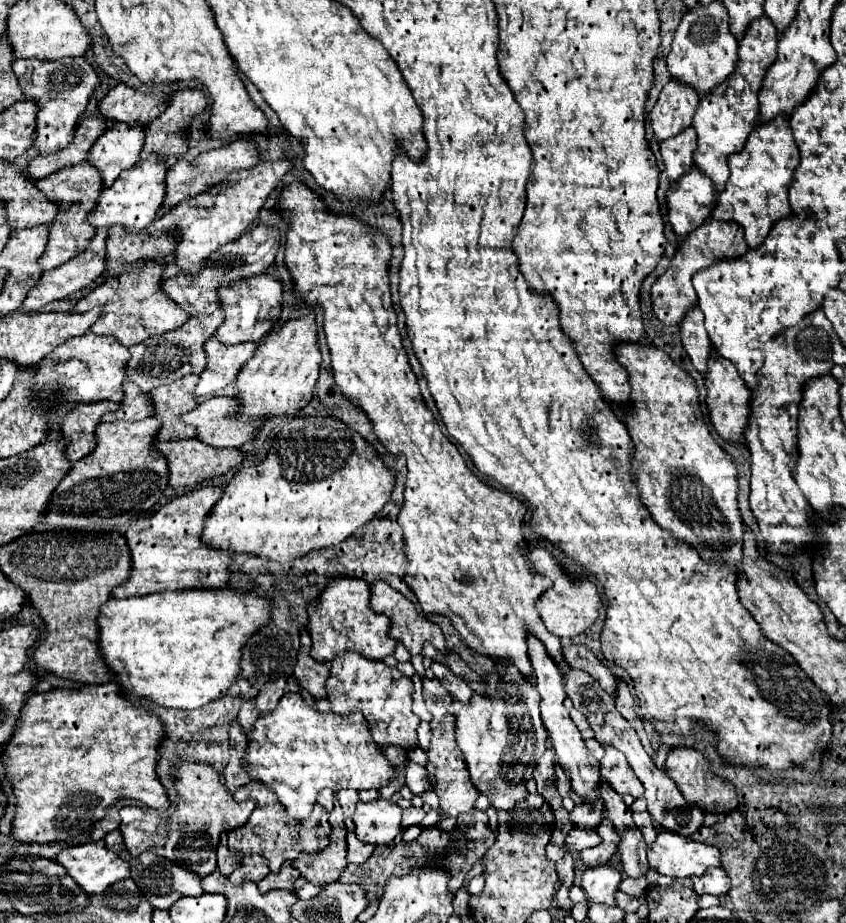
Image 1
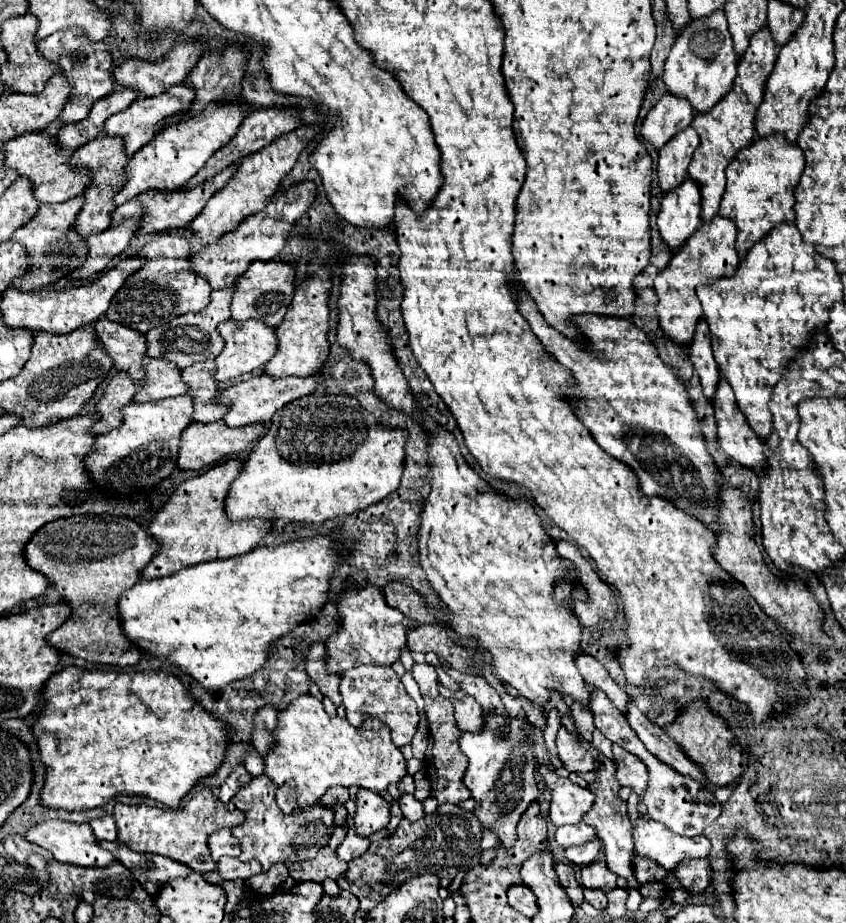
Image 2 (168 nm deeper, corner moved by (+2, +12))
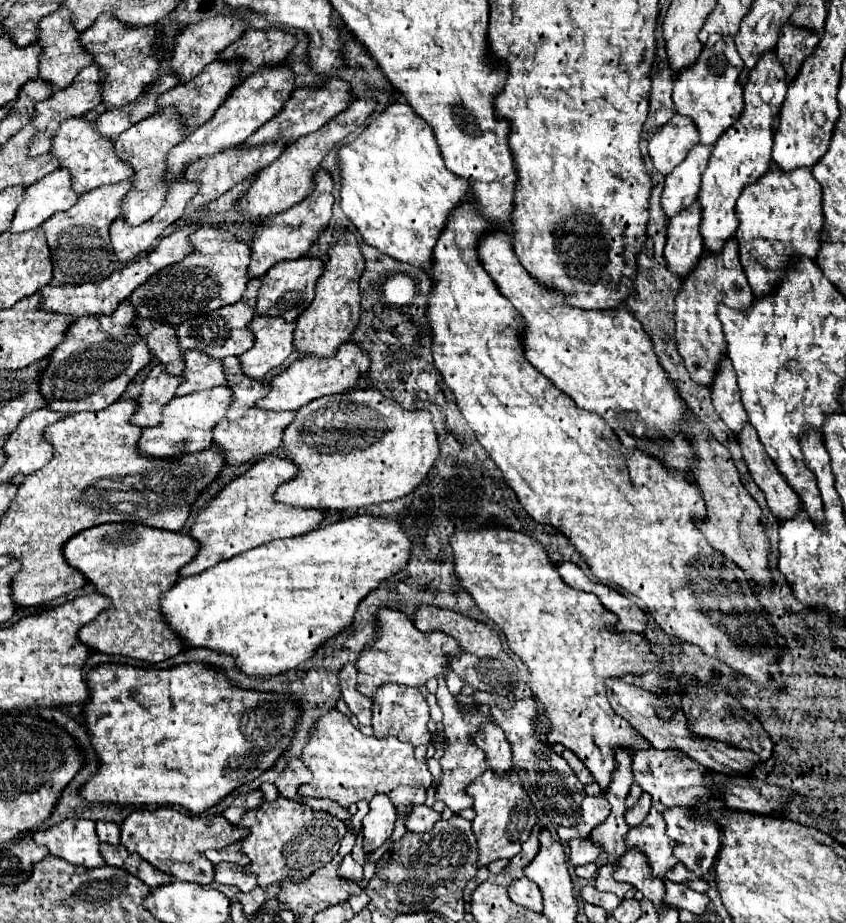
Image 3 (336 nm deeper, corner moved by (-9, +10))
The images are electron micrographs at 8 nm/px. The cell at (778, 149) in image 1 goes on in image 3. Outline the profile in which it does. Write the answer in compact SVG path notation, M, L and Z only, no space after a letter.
M796 169L790 173L770 171L764 179L760 179L760 183L748 185L736 203L736 217L740 221L736 231L740 263L758 299L770 295L772 289L782 283L790 267L788 263L794 257L808 257L816 261L824 215L820 183L816 183L810 169Z

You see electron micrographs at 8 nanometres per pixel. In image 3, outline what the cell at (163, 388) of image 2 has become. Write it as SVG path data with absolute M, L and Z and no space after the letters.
M184 351L186 369L184 369L184 383L178 387L176 395L186 395L192 391L212 389L218 385L226 385L224 379L224 361L212 359L202 351Z

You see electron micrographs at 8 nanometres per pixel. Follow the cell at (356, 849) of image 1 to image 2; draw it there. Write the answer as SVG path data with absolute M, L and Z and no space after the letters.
M347 819L347 835L341 841L341 845L337 847L337 857L341 857L341 861L349 863L349 861L357 859L359 855L363 855L369 849L369 845L371 845L371 839L357 835L353 829L353 821Z

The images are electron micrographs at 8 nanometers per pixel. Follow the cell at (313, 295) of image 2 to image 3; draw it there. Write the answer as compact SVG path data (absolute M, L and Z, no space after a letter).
M352 233L340 235L340 239L328 249L328 261L324 275L316 283L316 297L310 307L298 317L294 331L294 347L300 355L332 357L334 351L352 337L360 321L360 289L358 281L364 271L364 257L358 241Z

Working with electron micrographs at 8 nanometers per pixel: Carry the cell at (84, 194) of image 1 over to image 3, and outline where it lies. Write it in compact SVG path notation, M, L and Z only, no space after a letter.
M162 109L162 111L156 111L154 115L150 115L148 119L142 119L140 123L136 123L134 127L130 127L122 135L118 135L118 139L114 141L116 155L120 155L120 159L128 161L134 169L132 181L136 183L136 187L128 193L128 199L124 203L124 215L130 225L146 223L148 219L152 219L152 215L156 215L160 211L160 207L166 199L166 193L168 193L168 183L164 179L166 155L174 145L182 143L186 139L186 135L188 135L188 131L180 125L178 113L174 109Z

